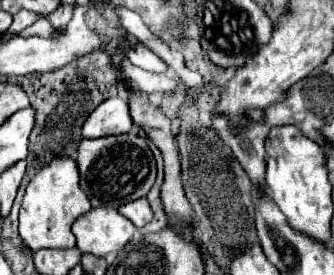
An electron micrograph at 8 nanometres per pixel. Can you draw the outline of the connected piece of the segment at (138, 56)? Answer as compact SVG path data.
M137 44L133 46L133 50L129 50L129 60L131 64L149 72L167 72L167 64L143 44Z

